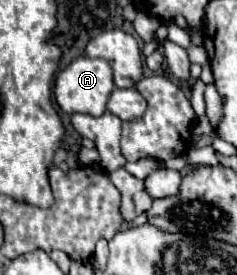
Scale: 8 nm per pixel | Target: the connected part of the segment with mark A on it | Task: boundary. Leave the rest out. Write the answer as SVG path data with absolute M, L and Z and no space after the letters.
M86 55L76 57L68 67L64 67L54 81L54 99L64 113L88 113L102 115L106 111L106 99L114 89L112 67L106 59L90 59Z

